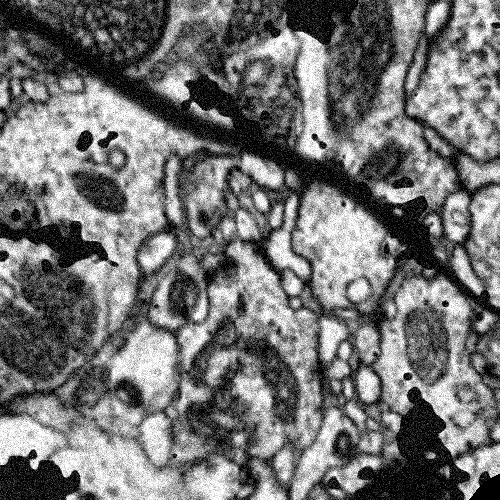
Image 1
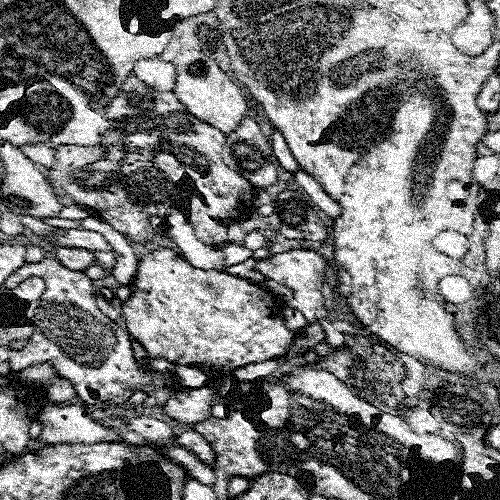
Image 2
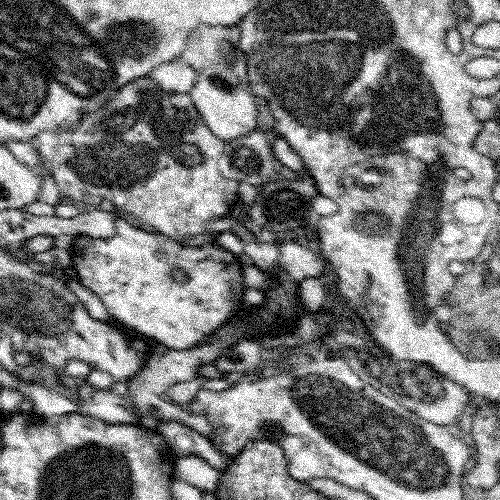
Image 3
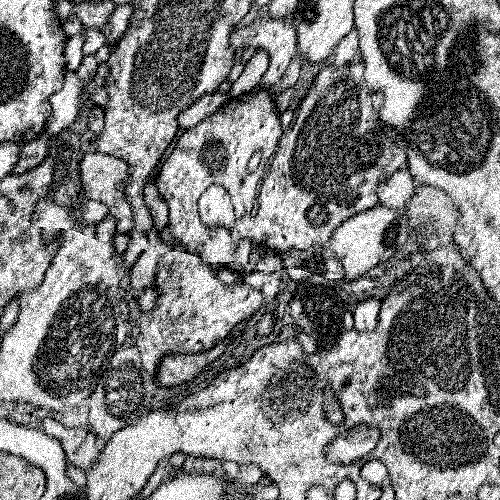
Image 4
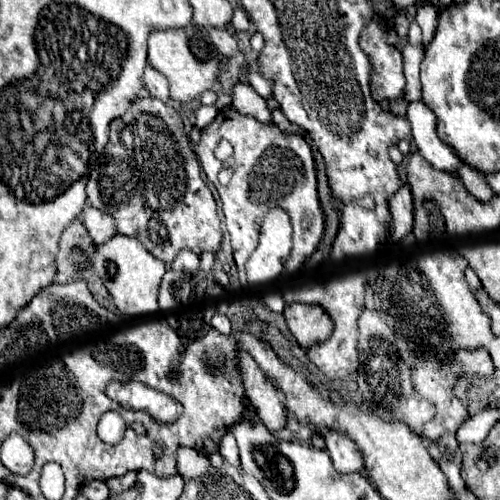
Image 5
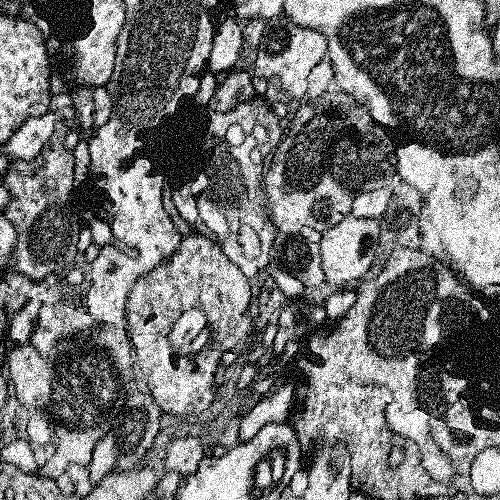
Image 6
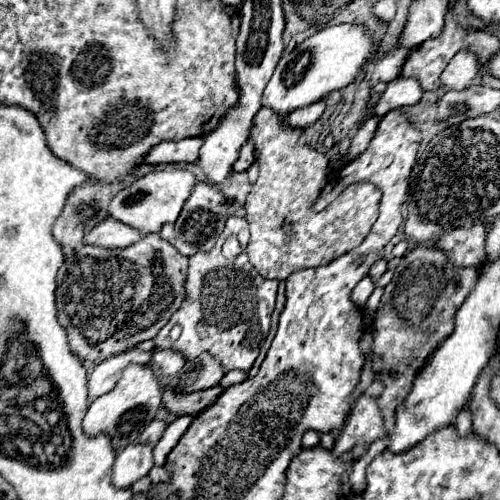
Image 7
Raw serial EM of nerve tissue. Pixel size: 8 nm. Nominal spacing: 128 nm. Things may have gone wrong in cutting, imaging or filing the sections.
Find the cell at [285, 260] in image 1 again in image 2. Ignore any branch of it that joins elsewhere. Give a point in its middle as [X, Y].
[233, 252]

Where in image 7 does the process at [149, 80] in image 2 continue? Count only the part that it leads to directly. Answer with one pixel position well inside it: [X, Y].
[112, 233]

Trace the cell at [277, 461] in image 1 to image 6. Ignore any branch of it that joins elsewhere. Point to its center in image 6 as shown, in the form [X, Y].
[322, 73]

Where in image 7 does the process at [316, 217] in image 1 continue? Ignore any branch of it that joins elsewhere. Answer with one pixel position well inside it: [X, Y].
[223, 295]

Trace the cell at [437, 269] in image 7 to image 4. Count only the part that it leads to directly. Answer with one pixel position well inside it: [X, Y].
[59, 175]

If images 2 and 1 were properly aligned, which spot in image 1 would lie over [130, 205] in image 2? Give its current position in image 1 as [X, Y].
[291, 356]

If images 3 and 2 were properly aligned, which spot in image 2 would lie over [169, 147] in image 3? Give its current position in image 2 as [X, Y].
[174, 145]

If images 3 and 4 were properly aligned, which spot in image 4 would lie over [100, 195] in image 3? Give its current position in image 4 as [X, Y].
[294, 122]

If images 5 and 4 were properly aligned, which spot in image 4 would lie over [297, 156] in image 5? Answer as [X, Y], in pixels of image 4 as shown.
[199, 141]

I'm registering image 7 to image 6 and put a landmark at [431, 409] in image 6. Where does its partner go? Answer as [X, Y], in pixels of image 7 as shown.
[114, 21]

